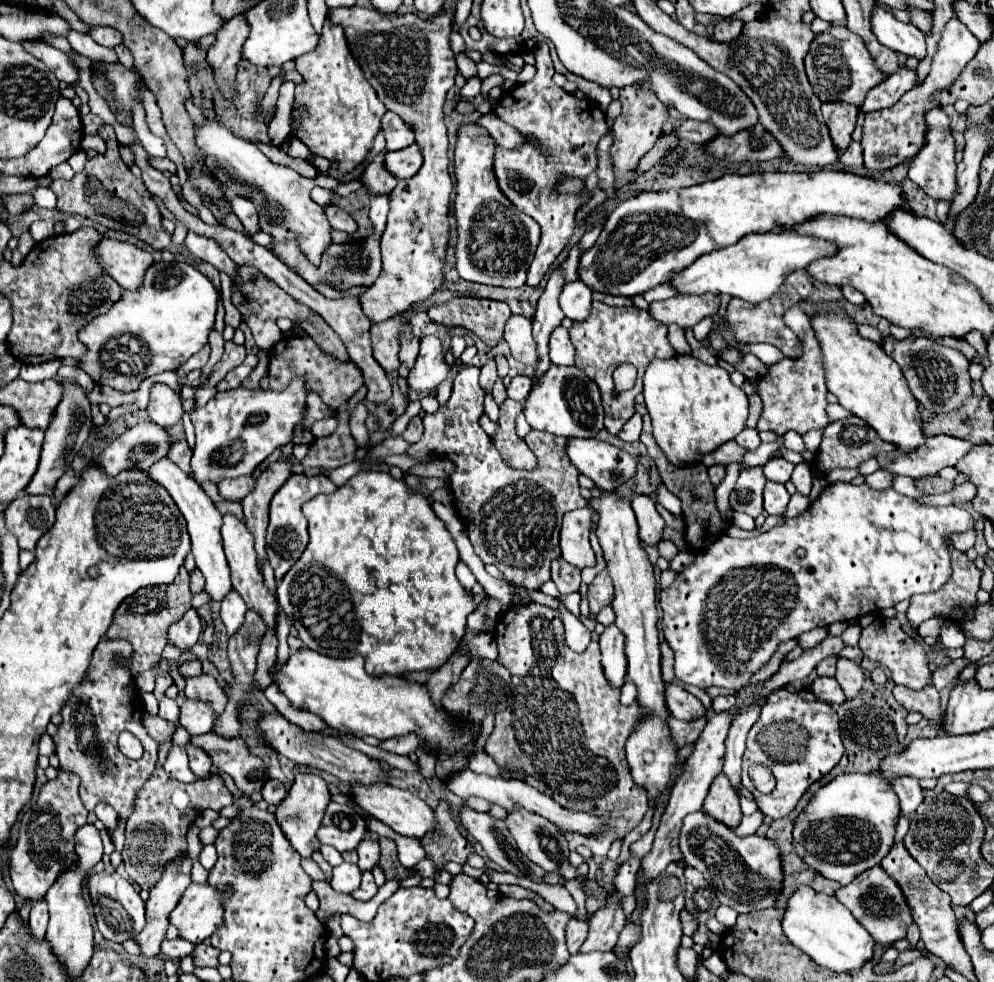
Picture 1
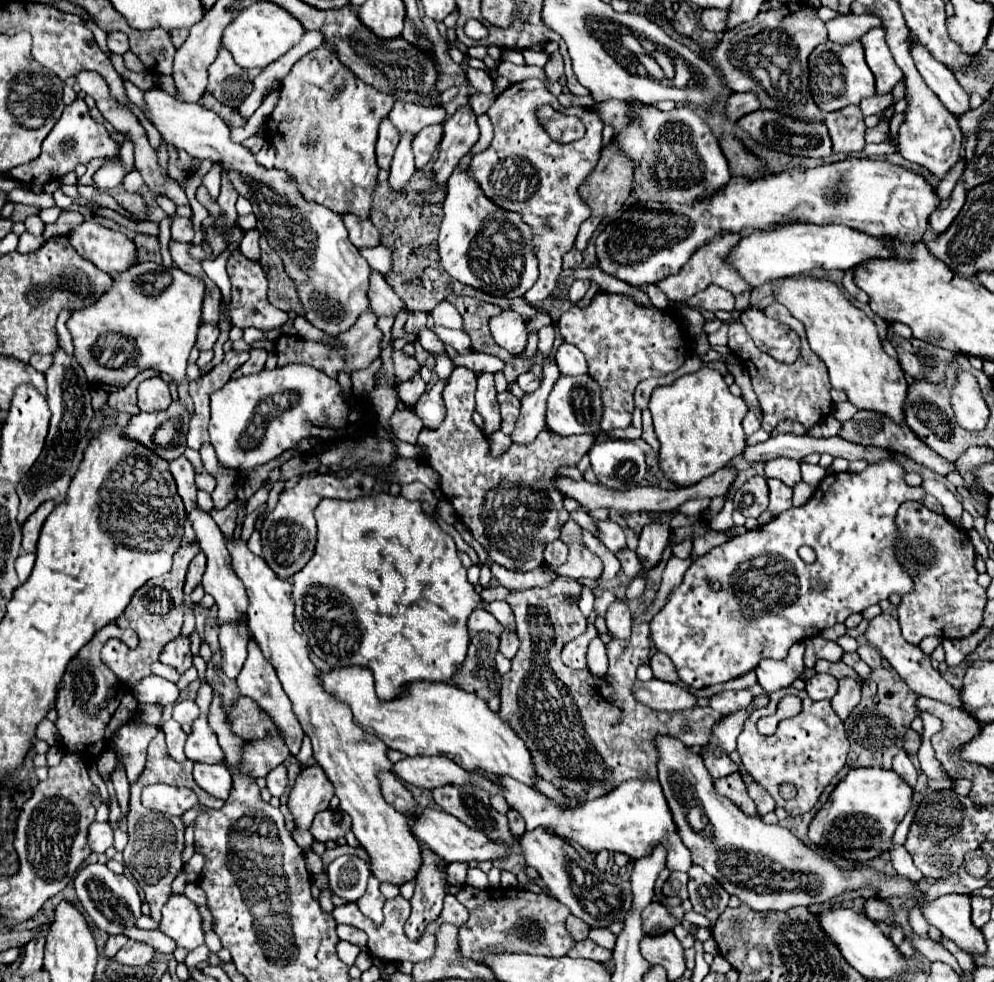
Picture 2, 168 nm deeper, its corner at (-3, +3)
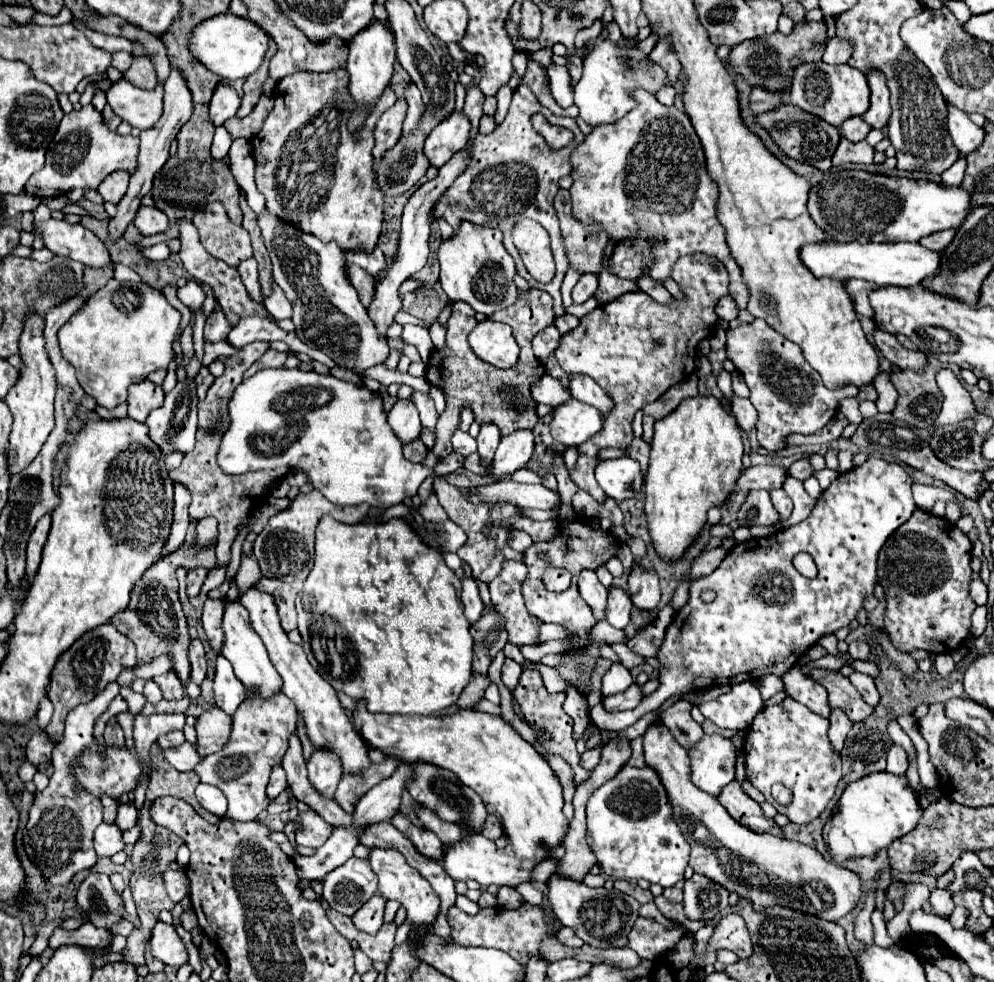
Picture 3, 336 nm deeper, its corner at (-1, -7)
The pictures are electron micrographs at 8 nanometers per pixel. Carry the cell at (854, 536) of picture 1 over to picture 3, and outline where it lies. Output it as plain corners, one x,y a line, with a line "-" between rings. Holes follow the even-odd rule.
870,456
862,466
856,466
856,468
852,468
852,470
840,474
840,476
828,486
828,490
822,492
822,496
820,496
818,502
816,502
816,508
812,510
812,514
810,514
804,522
800,522
800,524
796,524
796,526
792,526
792,528
786,528
786,530
782,530
782,532
778,532
778,534
774,534
774,536
768,536
768,538
752,538
752,540
748,540
748,542
736,544
736,548
732,548
732,550
728,552
728,556
722,560
722,564
720,564
710,576
704,576
704,578
692,582
688,604
674,616
674,622
668,626
664,644
662,644
660,654
658,654
658,660
662,662
662,670
660,670
660,688
658,688
654,694
646,696
632,712
604,712
602,704
594,706
592,712
590,712
590,716
592,716
592,720
596,722
596,726
598,726
600,730
616,730
616,732
620,732
622,728
634,724
634,722
636,722
640,716
644,716
646,712
656,710
656,708
658,708
662,702
666,702
672,694
684,694
684,692
688,692
688,690
698,690
698,688
712,688
712,686
716,686
716,684
738,684
738,682
744,682
744,680
758,680
758,678
764,678
764,676
768,676
768,674
782,676
784,672
788,672
788,670
798,662
798,658
800,658
802,654
806,654
808,648
812,648
822,636
832,634
832,632
836,632
836,630
842,628
842,626
848,626
848,624
856,618
856,612
862,608
864,596
868,596
868,594
874,592
874,584
876,584
876,558
878,558
878,552
880,552
880,548
884,546
888,534
892,534
900,524
904,524
904,522
910,518
910,514
914,512
914,500
912,500
912,490
910,490
910,486
912,486
912,478
906,474
906,470
904,470
900,464
890,464
890,462
882,460
882,458
-
796,552
810,552
812,558
816,560
818,576
816,576
814,580
804,578
804,576
802,576
800,572
796,572
796,568
792,566
792,558
796,556
-
704,590
714,590
714,592
716,592
714,602
706,604
706,602
700,598

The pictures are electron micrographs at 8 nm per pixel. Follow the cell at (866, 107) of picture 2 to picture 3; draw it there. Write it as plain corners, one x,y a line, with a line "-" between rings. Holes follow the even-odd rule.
848,118
842,126
840,126
840,132
844,138
848,138
850,142
860,142
866,138
866,134
870,132
868,130
868,124
864,124
862,118

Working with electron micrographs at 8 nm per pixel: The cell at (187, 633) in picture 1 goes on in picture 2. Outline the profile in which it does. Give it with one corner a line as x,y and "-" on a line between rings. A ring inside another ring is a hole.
178,636
168,642
160,654
162,664
170,664
180,672
192,668
192,654
190,654
190,636

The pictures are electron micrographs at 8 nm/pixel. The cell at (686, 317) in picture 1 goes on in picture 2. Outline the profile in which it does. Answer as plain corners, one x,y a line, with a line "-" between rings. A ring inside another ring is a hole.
708,286
706,290
690,296
684,300
686,306
694,310
708,310
708,312
718,312
718,310
734,310
734,294
720,288
720,286

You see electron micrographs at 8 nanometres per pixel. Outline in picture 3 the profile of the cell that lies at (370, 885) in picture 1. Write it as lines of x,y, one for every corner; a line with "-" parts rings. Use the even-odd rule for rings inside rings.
374,894
354,916
352,922
358,930
368,932
368,934
376,934
382,926
382,914
384,914
384,906
386,900
380,894

